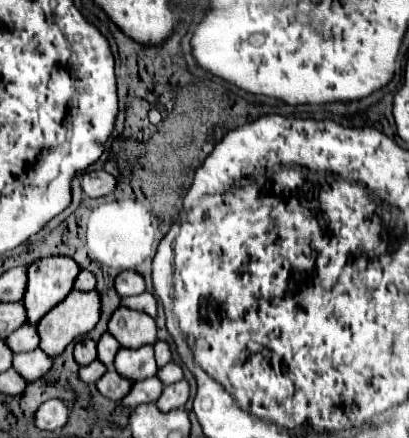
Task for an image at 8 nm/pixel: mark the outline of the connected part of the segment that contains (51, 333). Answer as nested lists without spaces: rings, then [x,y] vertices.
[[[73,289],[57,307],[53,307],[39,323],[39,337],[41,337],[41,343],[39,347],[51,355],[51,357],[57,357],[65,351],[65,347],[75,339],[75,337],[81,337],[81,335],[87,335],[101,319],[101,295],[93,289],[93,291],[79,291],[79,289]]]

